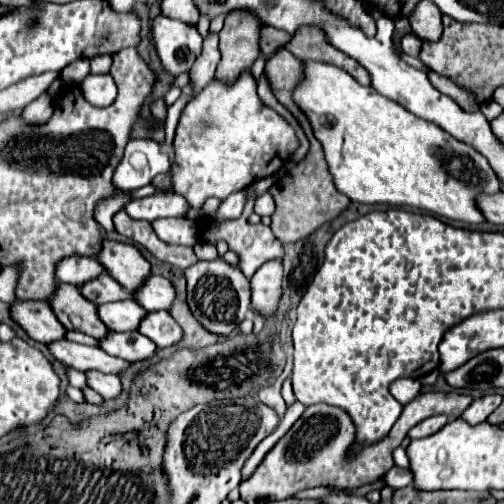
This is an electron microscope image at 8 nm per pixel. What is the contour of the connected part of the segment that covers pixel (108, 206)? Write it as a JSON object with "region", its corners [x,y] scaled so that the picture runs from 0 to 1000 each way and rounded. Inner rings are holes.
{"region":[[[230,389],[226,397],[206,397],[198,401],[190,413],[190,433],[198,437],[198,444],[206,448],[210,460],[226,460],[226,440],[222,440],[222,429],[254,405],[254,389]]]}

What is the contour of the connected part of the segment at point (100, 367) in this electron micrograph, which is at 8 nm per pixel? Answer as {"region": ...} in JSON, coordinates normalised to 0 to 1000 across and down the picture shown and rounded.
{"region":[[[139,675],[103,679],[95,690],[107,702],[107,710],[115,710],[131,726],[139,726],[147,734],[159,734],[159,738],[194,734],[194,738],[206,738],[206,742],[238,746],[242,738],[250,738],[258,730],[258,718],[250,718],[242,710],[222,710],[218,702],[210,702],[198,690],[163,687],[163,683],[139,679]]]}

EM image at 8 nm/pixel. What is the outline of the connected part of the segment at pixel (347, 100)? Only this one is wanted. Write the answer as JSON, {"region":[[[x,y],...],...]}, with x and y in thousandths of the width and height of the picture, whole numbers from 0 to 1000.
{"region":[[[615,119],[607,123],[603,147],[603,163],[583,179],[583,202],[615,234],[623,270],[643,290],[651,333],[663,349],[667,373],[679,385],[718,405],[813,409],[929,444],[964,440],[960,425],[948,413],[948,393],[956,385],[988,385],[992,357],[952,302],[944,302],[929,286],[909,282],[873,250],[813,226],[790,202],[778,202],[766,190],[750,187],[738,171],[718,171],[714,163],[706,163],[706,155],[698,155],[671,131]]]}

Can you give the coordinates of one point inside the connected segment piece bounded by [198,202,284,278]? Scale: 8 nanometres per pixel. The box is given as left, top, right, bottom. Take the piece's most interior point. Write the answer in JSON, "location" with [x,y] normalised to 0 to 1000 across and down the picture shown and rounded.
{"location":[506,484]}

